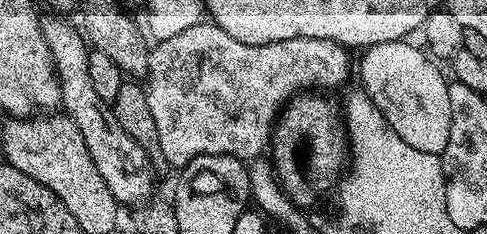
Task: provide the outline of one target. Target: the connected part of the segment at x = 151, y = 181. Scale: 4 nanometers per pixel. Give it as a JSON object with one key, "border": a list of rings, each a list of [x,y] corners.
{"border":[[[45,21],[43,27],[46,44],[54,60],[56,79],[60,81],[60,106],[67,118],[78,124],[78,132],[82,132],[82,140],[86,140],[86,148],[90,148],[90,160],[94,160],[94,168],[98,168],[102,180],[106,180],[106,188],[110,188],[121,207],[139,207],[147,203],[153,197],[157,171],[148,159],[148,154],[142,152],[142,148],[138,148],[138,144],[134,144],[134,139],[126,133],[126,128],[118,124],[109,103],[102,101],[98,92],[94,92],[88,63],[90,47],[83,33],[68,22]]]}

